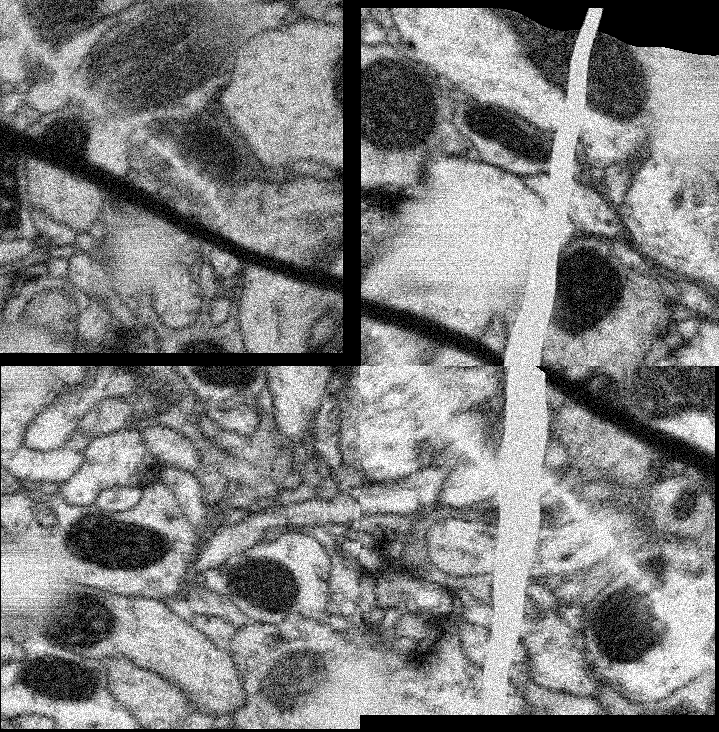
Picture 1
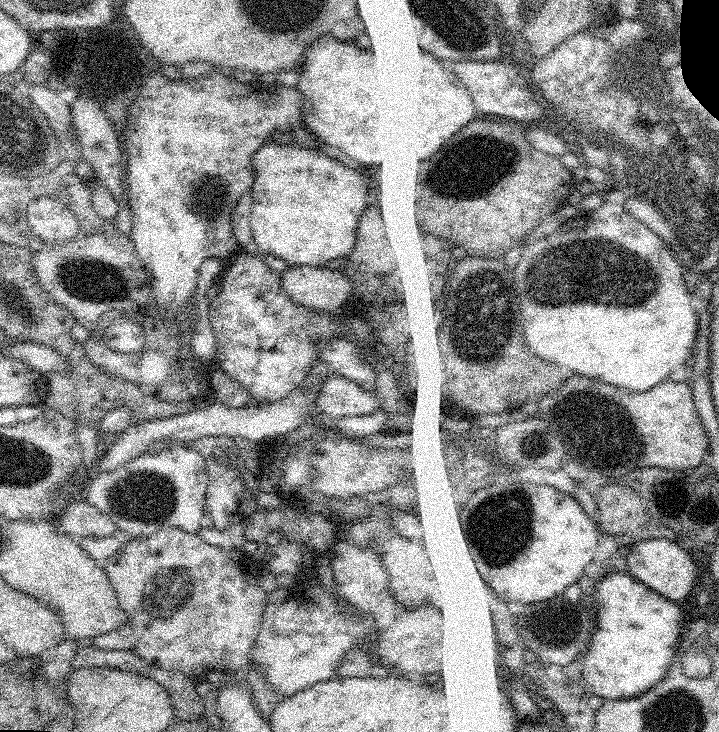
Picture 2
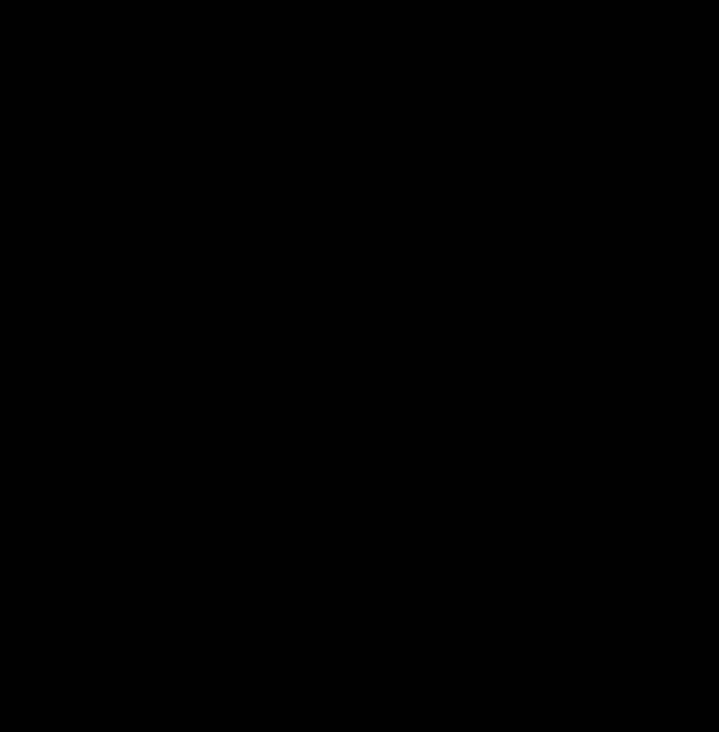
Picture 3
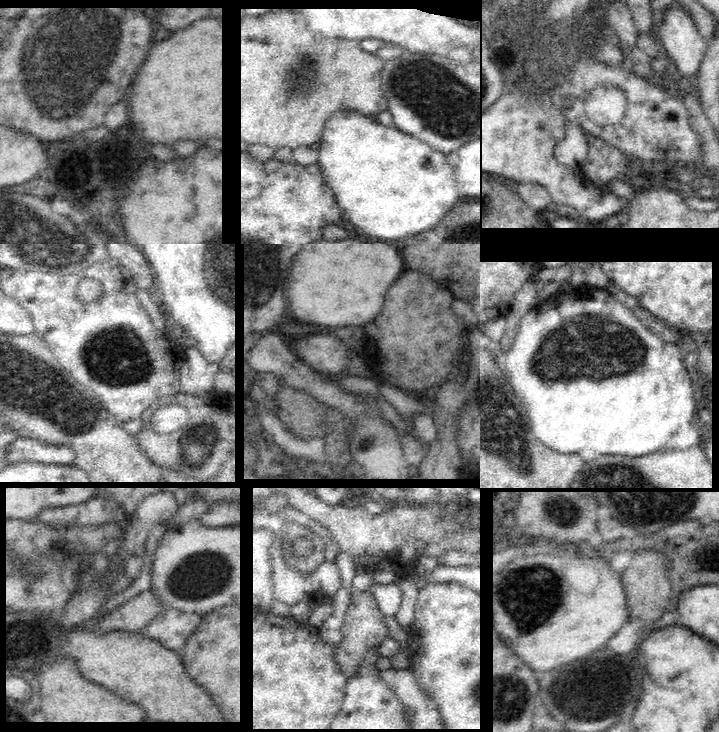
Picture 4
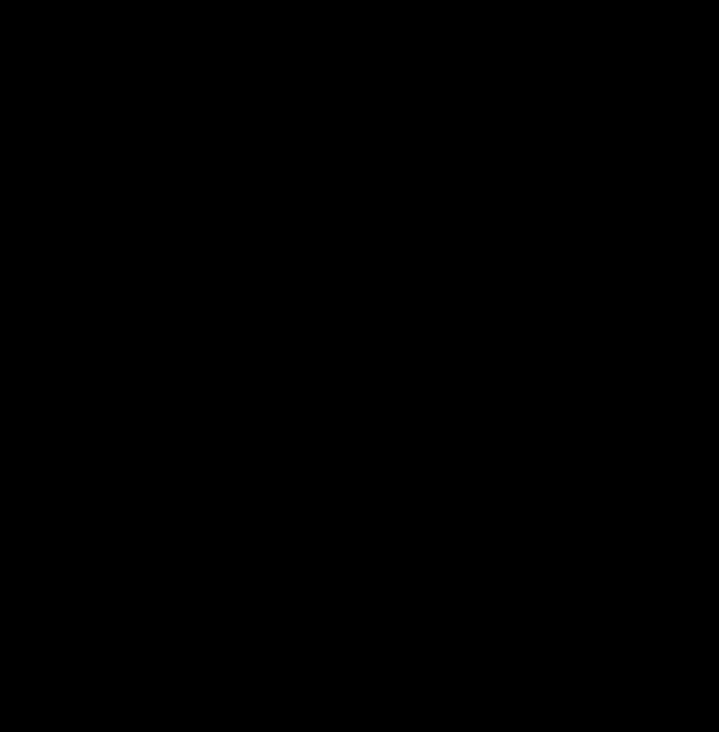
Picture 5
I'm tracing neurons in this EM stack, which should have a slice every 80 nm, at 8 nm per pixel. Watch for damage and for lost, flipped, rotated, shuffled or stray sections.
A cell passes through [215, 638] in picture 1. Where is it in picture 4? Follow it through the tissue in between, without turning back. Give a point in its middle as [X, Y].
[171, 628]

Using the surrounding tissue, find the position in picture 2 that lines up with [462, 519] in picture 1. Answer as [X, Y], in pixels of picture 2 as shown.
[347, 437]

